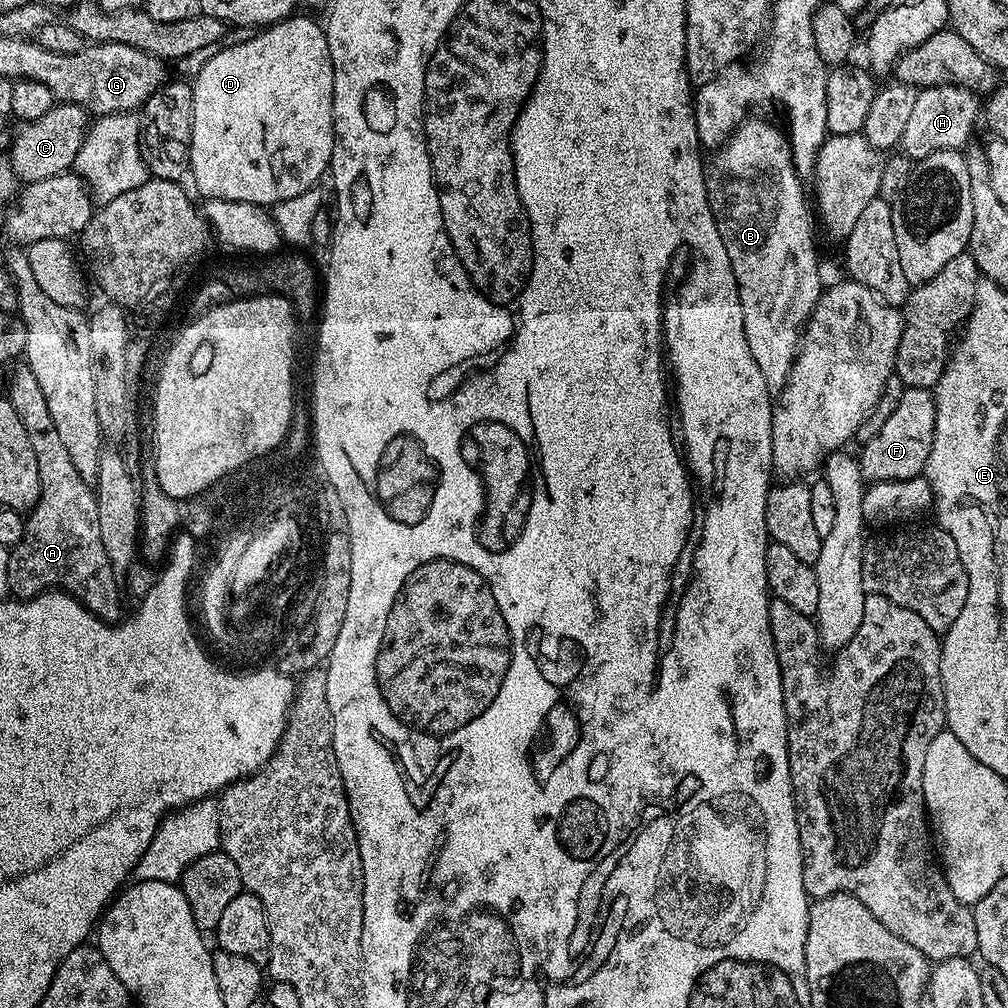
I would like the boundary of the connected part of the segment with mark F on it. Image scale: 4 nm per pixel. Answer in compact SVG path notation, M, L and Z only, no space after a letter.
M905 388L894 414L886 418L882 430L874 438L863 441L858 461L865 481L905 480L923 473L930 458L936 433L936 397L927 388Z

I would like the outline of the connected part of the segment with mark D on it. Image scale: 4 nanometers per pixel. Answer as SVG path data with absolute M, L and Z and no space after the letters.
M293 14L293 15L291 15L291 16L289 16L289 17L288 17L288 19L286 19L286 20L281 20L281 21L280 21L280 23L279 23L279 24L274 24L274 25L271 25L271 26L268 26L268 27L265 27L265 28L264 28L264 29L263 29L263 30L260 30L260 31L257 31L257 32L256 32L256 33L255 33L255 34L252 34L252 35L256 35L256 34L257 34L257 36L252 36L252 37L250 37L250 38L249 38L249 40L244 40L244 41L242 41L242 42L241 42L241 44L232 44L232 45L230 45L230 46L229 46L229 48L224 48L224 47L221 47L221 48L220 48L220 49L219 49L219 50L216 50L216 51L220 51L220 50L221 50L221 52L216 52L216 51L213 51L213 52L212 52L212 53L211 53L211 55L209 55L209 56L208 56L208 57L207 57L207 59L208 59L208 58L209 58L209 60L208 60L208 61L206 61L206 62L205 62L205 64L204 64L204 65L202 65L202 66L201 66L201 68L200 68L200 73L198 73L198 74L197 74L197 76L196 76L196 80L195 80L195 79L193 79L193 80L192 80L192 81L191 81L191 86L192 86L192 97L193 97L193 98L194 98L194 122L193 122L193 123L192 123L192 141L191 141L191 142L190 142L190 162L189 162L189 163L188 163L188 167L189 167L189 169L190 169L190 180L193 180L193 182L194 182L194 183L196 183L196 188L197 188L197 190L198 190L198 191L200 191L200 192L201 192L201 194L202 194L202 195L201 195L201 197L204 197L204 198L212 198L212 199L230 199L230 200L233 200L233 201L234 201L234 202L246 202L246 203L252 203L252 204L257 204L257 205L261 205L261 206L275 206L275 205L276 205L276 204L277 204L277 203L278 203L278 202L282 202L282 201L283 201L283 200L285 200L285 199L286 199L286 198L298 198L298 194L302 194L302 193L303 193L303 192L305 192L305 191L306 191L306 190L310 190L310 189L311 189L311 188L314 188L314 187L317 187L317 185L319 185L319 184L320 184L320 183L321 183L321 182L320 182L320 181L319 181L319 180L320 180L320 175L322 175L322 174L323 174L323 172L324 172L324 175L325 175L325 173L327 173L327 172L328 172L328 171L329 171L329 168L330 168L330 165L331 165L331 162L332 162L332 151L333 151L333 150L334 150L334 138L335 138L335 137L336 137L336 136L335 136L335 134L333 134L333 132L332 132L332 96L333 96L333 94L334 94L334 93L335 93L335 92L336 92L336 83L335 83L335 82L334 82L334 69L332 69L332 59L331 59L331 58L330 58L330 46L329 46L329 45L328 45L328 34L327 34L327 31L325 31L325 29L324 29L324 28L323 28L323 27L321 27L321 25L320 25L320 28L319 28L319 26L318 26L318 25L316 25L316 24L315 24L315 22L314 22L314 21L312 21L312 20L311 20L311 18L310 18L310 17L308 17L308 16L300 16L300 15L301 15L301 14Z

